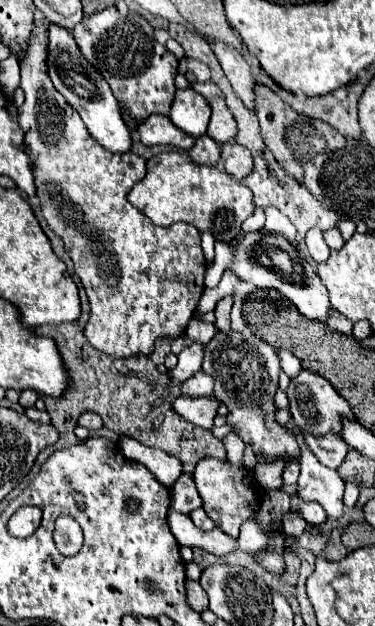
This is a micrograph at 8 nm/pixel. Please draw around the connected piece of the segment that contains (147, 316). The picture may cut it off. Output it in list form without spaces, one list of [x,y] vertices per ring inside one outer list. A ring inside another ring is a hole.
[[[37,20],[29,38],[27,56],[21,62],[21,90],[25,92],[25,102],[17,116],[17,122],[25,132],[25,152],[31,158],[37,188],[35,196],[39,198],[49,228],[63,240],[65,250],[75,264],[75,274],[87,292],[91,312],[85,324],[85,338],[89,344],[107,356],[149,356],[157,338],[177,338],[177,334],[181,334],[205,290],[203,278],[207,264],[201,252],[201,234],[197,228],[183,222],[177,222],[171,228],[159,228],[127,202],[133,184],[145,176],[145,158],[133,152],[109,152],[89,136],[79,114],[69,106],[63,94],[55,90],[45,74],[45,56],[47,26],[43,20]]]

